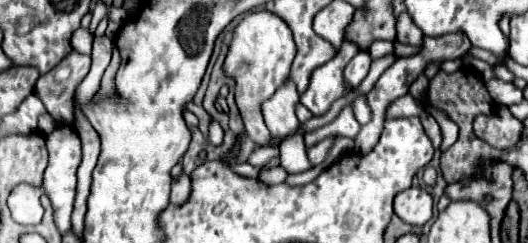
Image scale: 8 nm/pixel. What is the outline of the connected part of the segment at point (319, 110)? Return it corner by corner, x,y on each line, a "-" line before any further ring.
344,41
338,55
328,61
326,65
318,67
312,77
310,77
310,87
306,89
306,93
300,97
300,103
314,115
324,115
330,105
338,99
338,97
344,97
350,87
346,85
344,81
344,67
346,63
358,53
358,45
354,45
352,41

